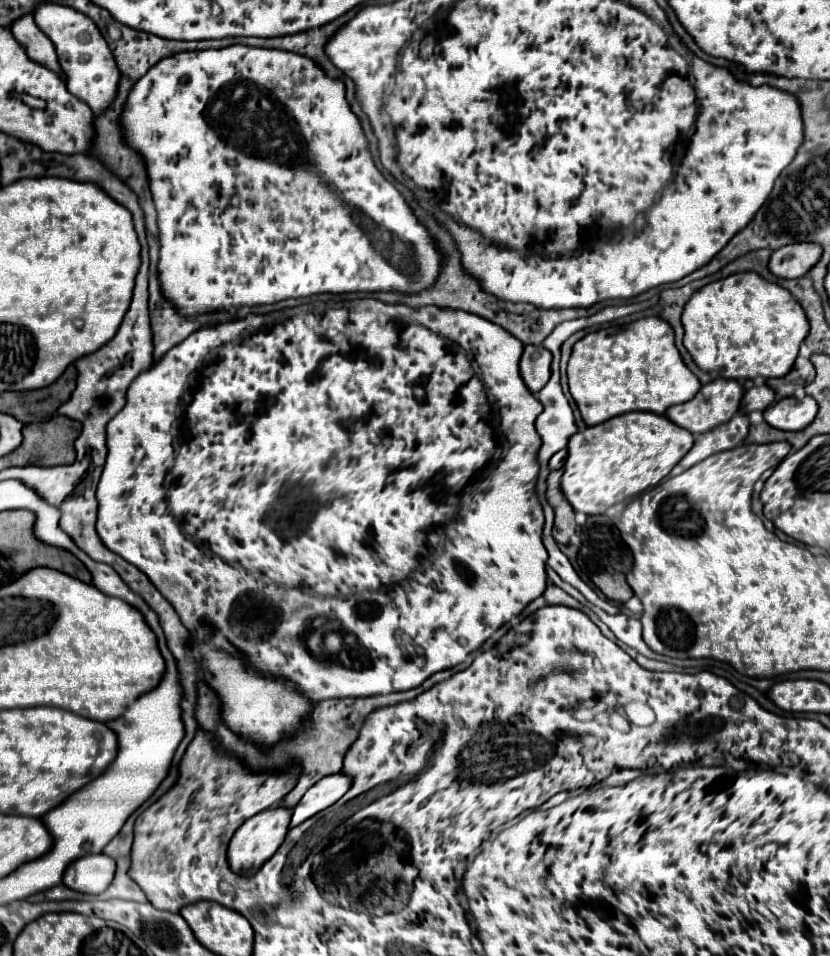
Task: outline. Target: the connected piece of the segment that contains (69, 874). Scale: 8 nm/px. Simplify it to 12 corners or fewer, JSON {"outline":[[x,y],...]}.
{"outline":[[86,855],[66,869],[64,885],[98,895],[114,881],[116,861]]}

